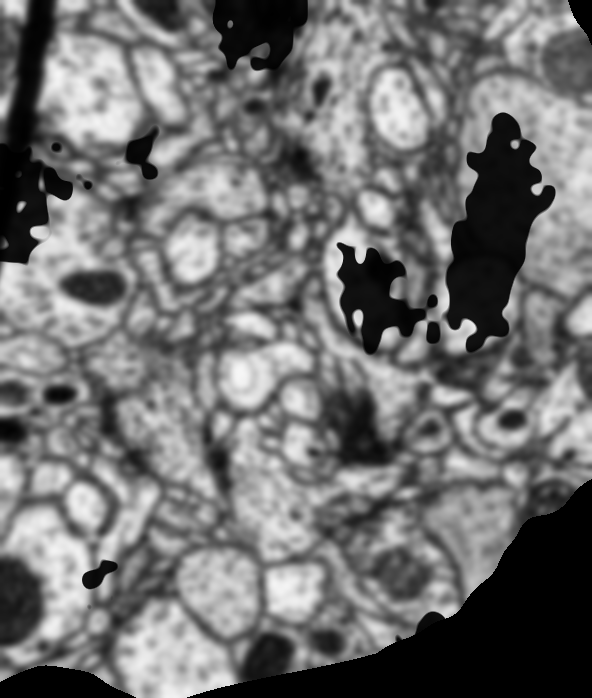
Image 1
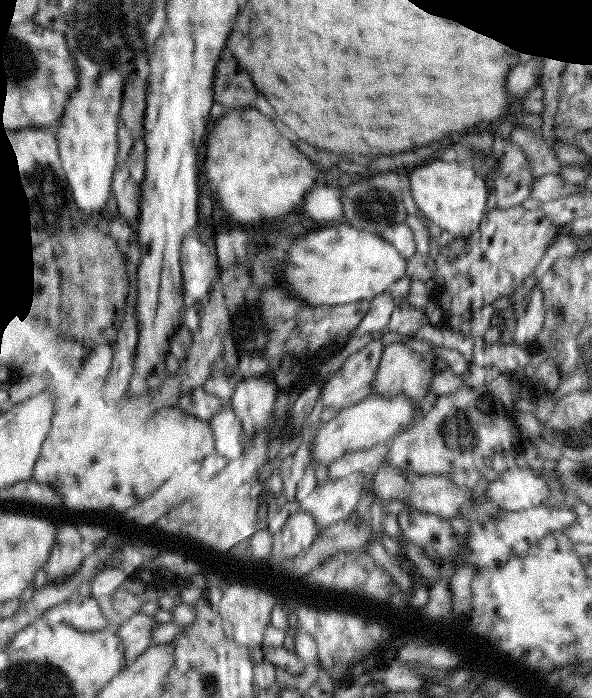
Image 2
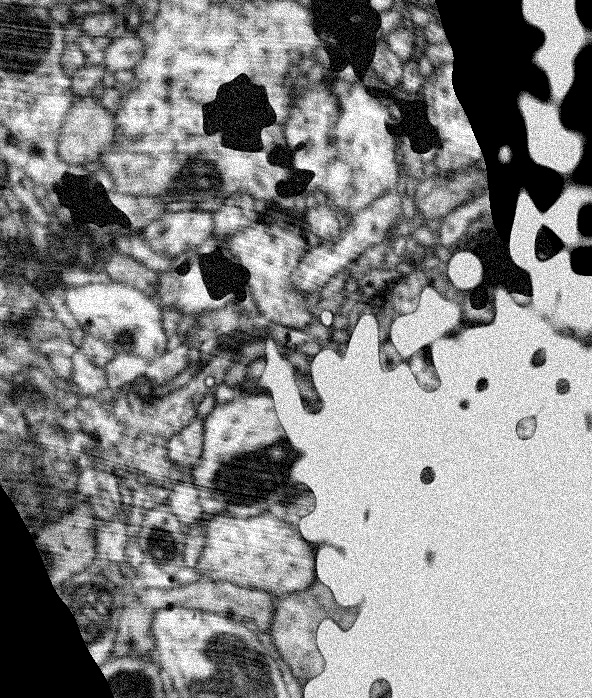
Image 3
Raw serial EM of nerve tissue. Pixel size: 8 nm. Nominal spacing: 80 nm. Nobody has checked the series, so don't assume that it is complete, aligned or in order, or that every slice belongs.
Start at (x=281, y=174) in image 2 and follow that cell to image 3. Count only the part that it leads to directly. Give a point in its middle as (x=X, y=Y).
(x=262, y=552)

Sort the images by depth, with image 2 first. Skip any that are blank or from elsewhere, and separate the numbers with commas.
2, 1, 3

